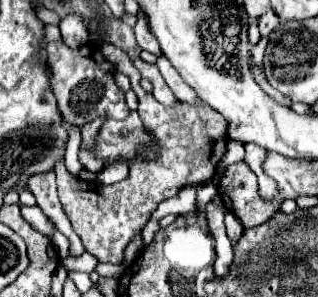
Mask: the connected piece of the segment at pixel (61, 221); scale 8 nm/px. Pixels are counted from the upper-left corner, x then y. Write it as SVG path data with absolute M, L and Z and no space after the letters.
M47 171L47 173L37 173L33 177L29 177L27 181L27 187L31 189L35 199L37 199L37 205L41 207L41 211L51 217L51 221L57 225L57 229L67 237L70 246L71 256L80 256L85 252L85 248L82 245L80 238L71 229L71 223L63 209L61 209L61 203L57 199L57 184L55 171Z

